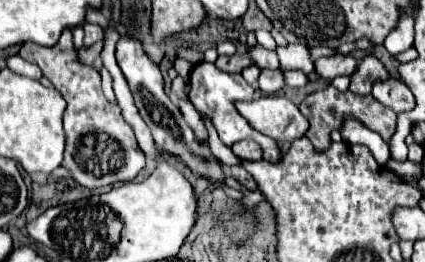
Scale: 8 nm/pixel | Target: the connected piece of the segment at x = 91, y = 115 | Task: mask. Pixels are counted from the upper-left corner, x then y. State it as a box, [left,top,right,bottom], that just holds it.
[19,31,145,189]

